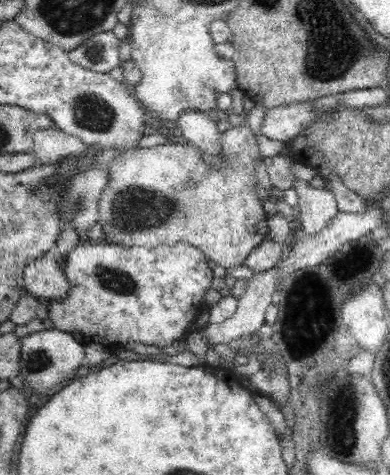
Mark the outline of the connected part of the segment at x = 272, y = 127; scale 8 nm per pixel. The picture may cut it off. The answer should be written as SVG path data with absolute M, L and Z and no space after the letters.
M306 102L290 103L271 108L266 111L266 114L264 114L260 135L263 135L270 140L288 143L292 141L307 125L310 125L313 122L312 120L316 118L316 114L321 114L321 112L316 112L316 110L312 109L312 107Z

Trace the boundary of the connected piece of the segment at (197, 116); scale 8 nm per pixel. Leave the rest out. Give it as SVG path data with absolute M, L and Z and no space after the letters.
M188 108L182 111L174 126L180 137L194 144L204 154L218 156L220 154L220 136L217 124L212 121L206 112Z

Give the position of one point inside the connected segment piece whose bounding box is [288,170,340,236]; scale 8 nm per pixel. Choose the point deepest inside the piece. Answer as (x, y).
(317, 206)

